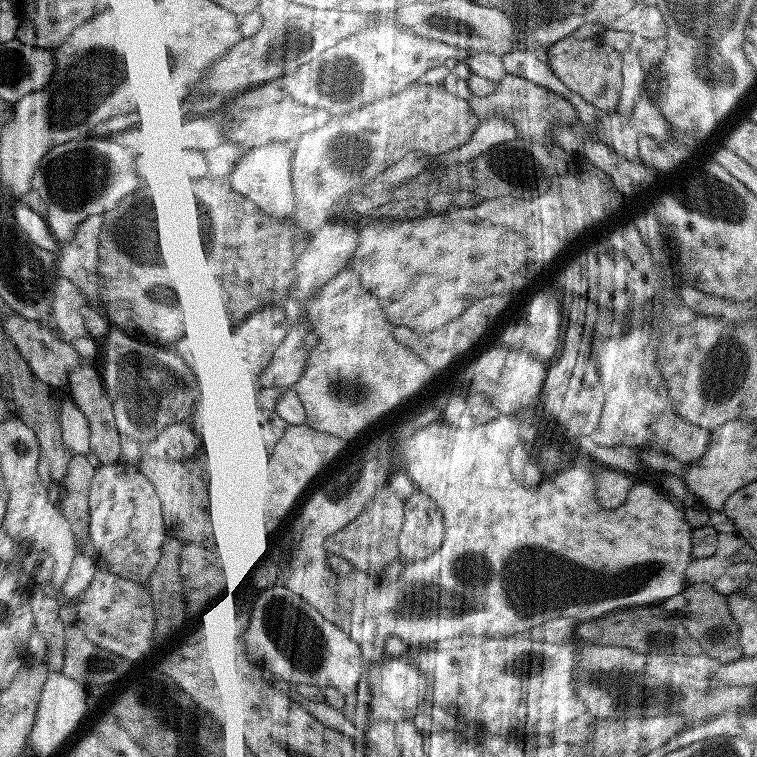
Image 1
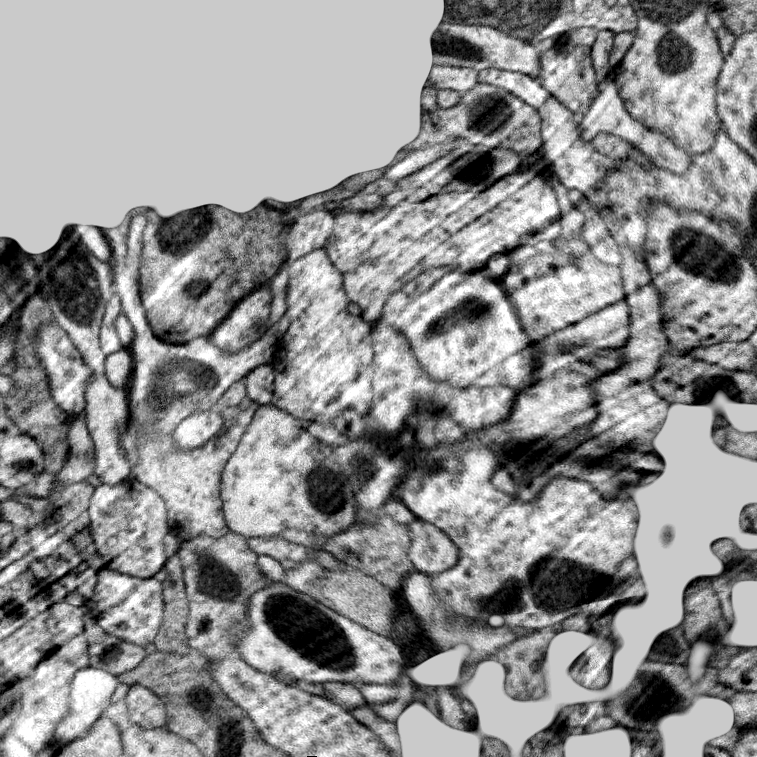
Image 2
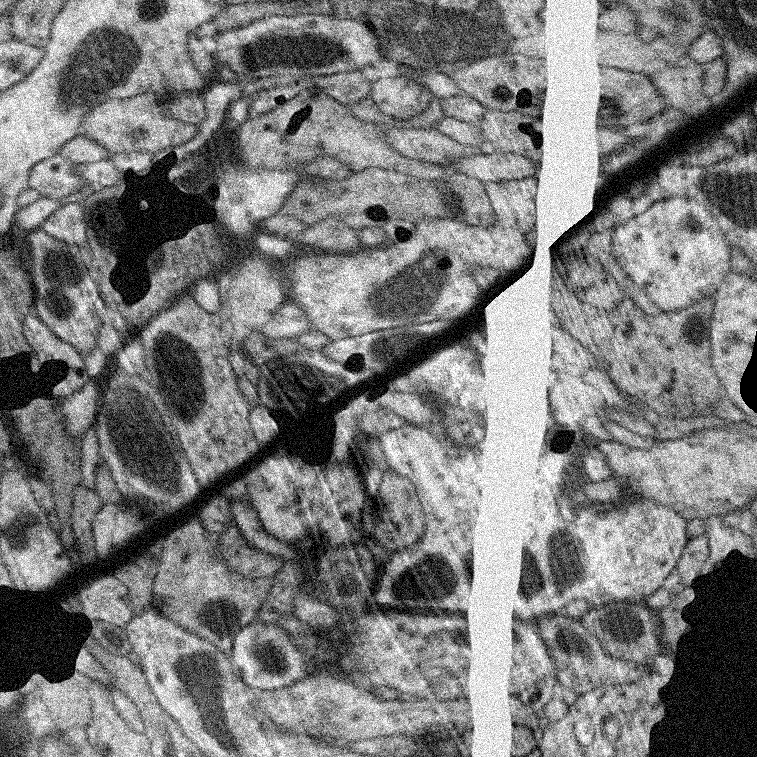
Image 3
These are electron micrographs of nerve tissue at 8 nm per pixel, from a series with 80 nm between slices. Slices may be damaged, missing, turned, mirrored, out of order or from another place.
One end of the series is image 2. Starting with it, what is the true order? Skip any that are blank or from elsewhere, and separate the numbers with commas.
2, 1, 3

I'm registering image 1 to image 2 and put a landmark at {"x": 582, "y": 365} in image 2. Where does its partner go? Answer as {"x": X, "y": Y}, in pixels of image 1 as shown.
{"x": 611, "y": 338}

